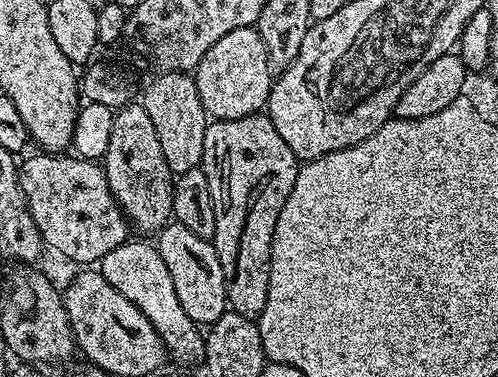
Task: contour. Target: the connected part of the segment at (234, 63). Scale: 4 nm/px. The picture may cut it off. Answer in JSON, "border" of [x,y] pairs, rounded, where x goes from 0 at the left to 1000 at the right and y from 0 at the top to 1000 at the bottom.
{"border":[[[512,72],[478,77],[446,95],[438,114],[430,114],[390,186],[398,263],[406,263],[406,284],[420,313],[438,321],[486,316],[504,300],[520,300],[536,281],[538,255],[546,239],[550,196],[534,156],[534,125],[526,125],[526,103]]]}

